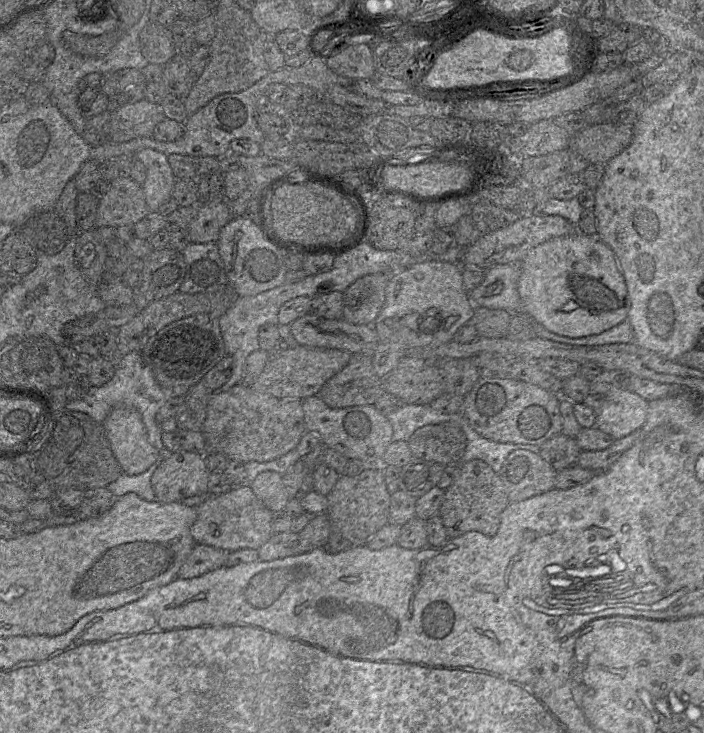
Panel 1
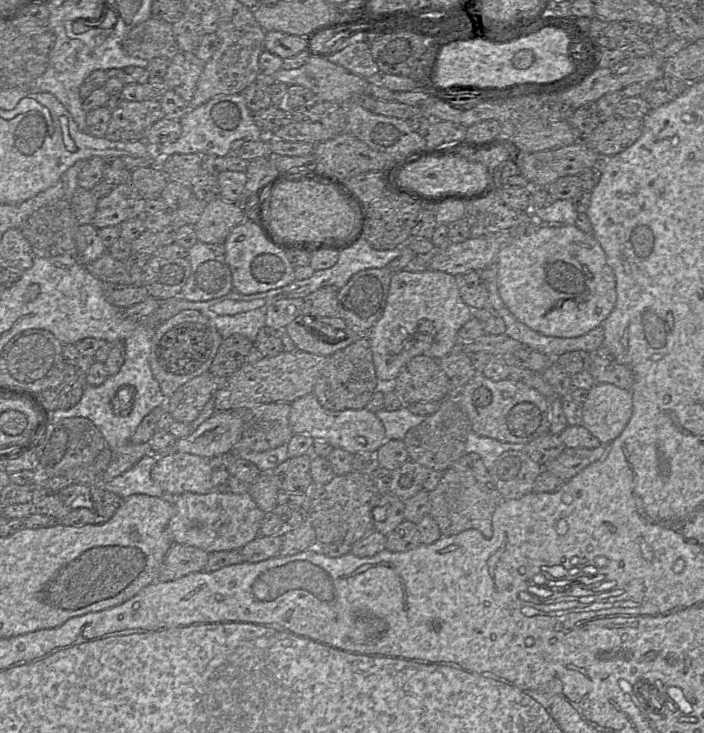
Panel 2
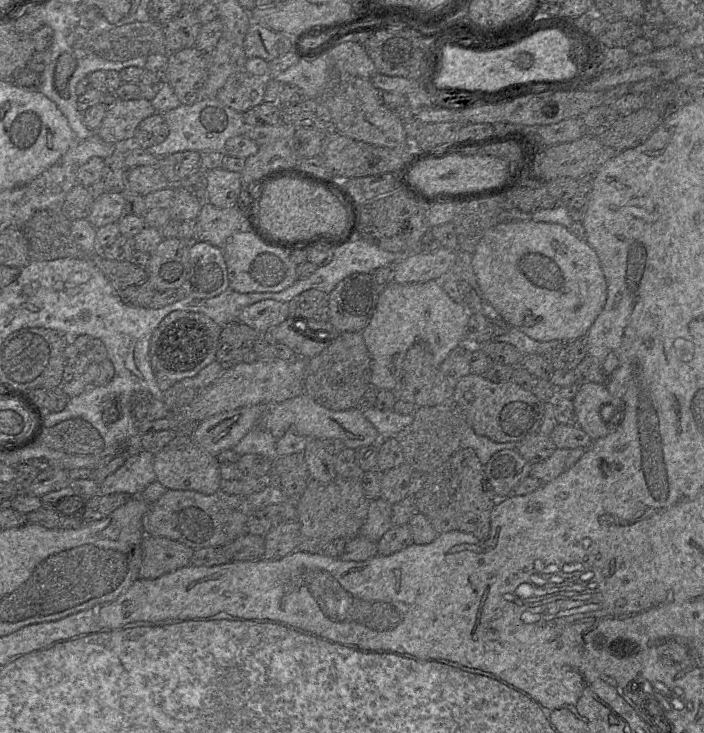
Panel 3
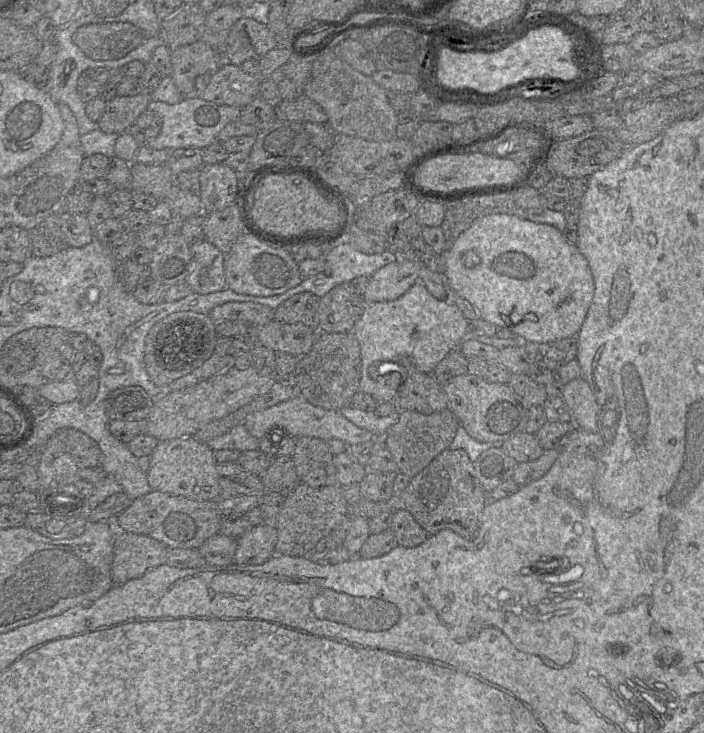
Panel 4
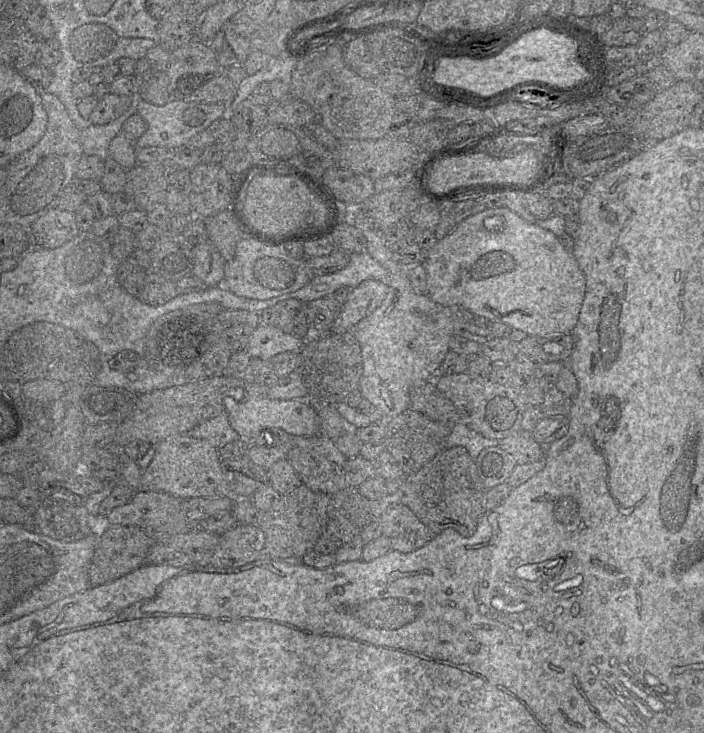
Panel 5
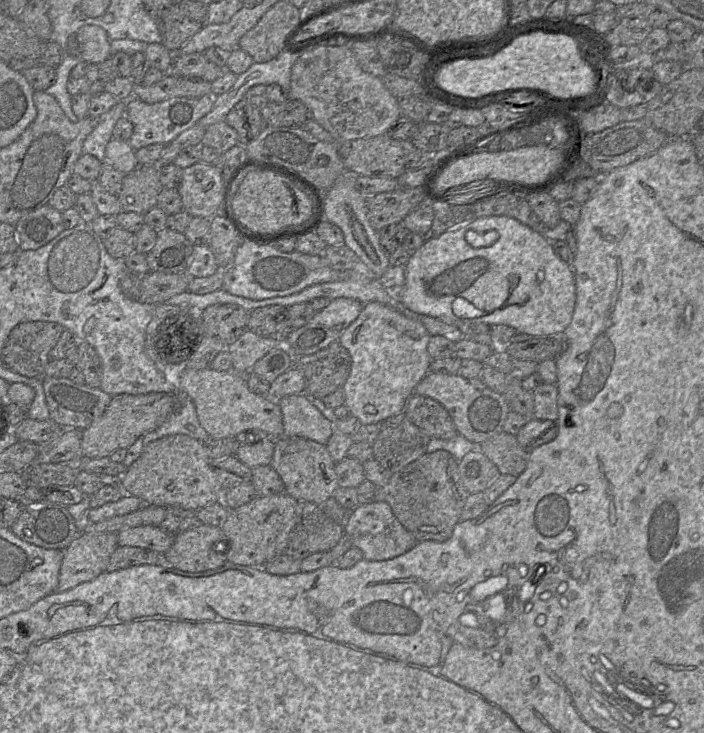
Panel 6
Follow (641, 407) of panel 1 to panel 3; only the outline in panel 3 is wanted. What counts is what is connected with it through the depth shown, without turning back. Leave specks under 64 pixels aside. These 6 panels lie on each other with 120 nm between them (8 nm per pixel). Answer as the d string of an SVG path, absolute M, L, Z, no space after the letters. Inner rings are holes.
M604 383L577 384L577 393L572 400L576 425L591 439L597 440L614 432L624 415L624 404L614 398ZM604 406L616 406L612 420L602 420L600 411Z

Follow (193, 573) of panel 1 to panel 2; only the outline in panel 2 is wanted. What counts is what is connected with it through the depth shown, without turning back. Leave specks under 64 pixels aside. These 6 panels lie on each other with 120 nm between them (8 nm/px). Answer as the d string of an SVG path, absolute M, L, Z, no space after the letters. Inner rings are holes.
M173 543L164 558L157 581L172 581L194 572L203 571L208 557L209 553L203 549Z

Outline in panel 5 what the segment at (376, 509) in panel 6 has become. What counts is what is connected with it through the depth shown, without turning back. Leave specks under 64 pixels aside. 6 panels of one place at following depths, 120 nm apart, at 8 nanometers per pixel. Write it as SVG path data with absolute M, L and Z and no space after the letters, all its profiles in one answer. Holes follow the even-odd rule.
M389 505L379 518L381 536L387 538L390 550L409 553L432 539L429 529L406 506Z

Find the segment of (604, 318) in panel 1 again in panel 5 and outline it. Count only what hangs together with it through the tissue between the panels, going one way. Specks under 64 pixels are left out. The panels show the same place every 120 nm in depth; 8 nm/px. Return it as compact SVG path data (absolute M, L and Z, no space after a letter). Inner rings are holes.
M507 208L488 209L462 221L449 235L439 239L435 246L426 251L424 267L427 275L427 294L432 301L449 308L462 307L489 321L496 321L508 326L510 329L523 331L527 336L571 334L577 324L585 296L585 277L572 252L568 251L560 239L552 232L527 222Z

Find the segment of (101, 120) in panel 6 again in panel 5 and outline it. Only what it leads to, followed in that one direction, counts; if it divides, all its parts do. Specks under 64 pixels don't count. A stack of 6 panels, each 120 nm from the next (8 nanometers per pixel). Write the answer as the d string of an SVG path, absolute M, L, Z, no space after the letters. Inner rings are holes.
M129 108L115 120L101 125L90 123L81 129L81 146L83 154L96 155L103 160L108 158L108 148L111 140L121 132L123 123L134 114L134 108Z

